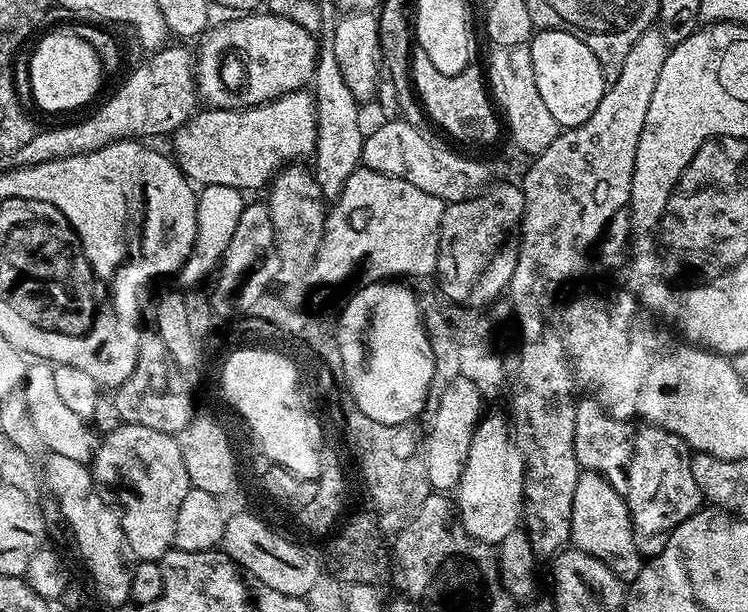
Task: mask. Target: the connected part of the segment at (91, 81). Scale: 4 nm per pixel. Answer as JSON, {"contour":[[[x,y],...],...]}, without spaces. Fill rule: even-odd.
{"contour":[[[48,30],[43,33],[43,35],[45,36],[42,37],[41,40],[37,42],[36,49],[33,50],[32,57],[30,57],[28,60],[28,88],[30,91],[32,91],[33,102],[36,103],[37,106],[40,107],[42,111],[44,112],[72,112],[75,110],[75,108],[80,108],[83,106],[83,104],[90,103],[91,100],[95,98],[96,91],[98,91],[100,88],[100,76],[102,77],[102,69],[101,69],[100,63],[98,62],[98,54],[94,54],[94,50],[91,49],[90,44],[88,42],[82,42],[82,38],[74,38],[74,34],[70,34],[67,30],[60,30],[60,32],[50,32],[50,31],[54,31],[54,30]]]}

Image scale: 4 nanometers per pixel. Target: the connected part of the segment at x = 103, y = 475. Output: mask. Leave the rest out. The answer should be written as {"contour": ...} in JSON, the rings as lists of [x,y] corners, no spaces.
{"contour":[[[121,423],[99,443],[94,461],[96,479],[114,493],[127,527],[156,552],[164,552],[180,536],[184,506],[193,489],[180,441],[170,433]]]}

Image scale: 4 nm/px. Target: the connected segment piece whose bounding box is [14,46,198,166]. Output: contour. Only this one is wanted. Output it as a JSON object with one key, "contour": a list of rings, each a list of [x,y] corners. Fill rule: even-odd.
{"contour":[[[165,46],[153,51],[145,64],[140,64],[124,80],[124,85],[81,124],[64,124],[61,128],[37,131],[21,149],[14,153],[15,163],[41,164],[58,158],[96,150],[115,140],[148,138],[175,133],[188,121],[198,108],[198,96],[194,91],[194,56],[184,48]]]}

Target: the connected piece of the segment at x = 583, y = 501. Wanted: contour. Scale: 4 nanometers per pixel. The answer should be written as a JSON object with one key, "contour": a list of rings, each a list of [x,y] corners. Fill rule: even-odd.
{"contour":[[[581,471],[578,490],[576,491],[576,511],[578,519],[572,525],[571,535],[581,549],[592,555],[607,558],[617,562],[623,556],[630,555],[634,550],[634,518],[626,518],[626,510],[630,506],[622,506],[626,499],[623,491],[616,488],[611,479],[605,478],[599,472]]]}

